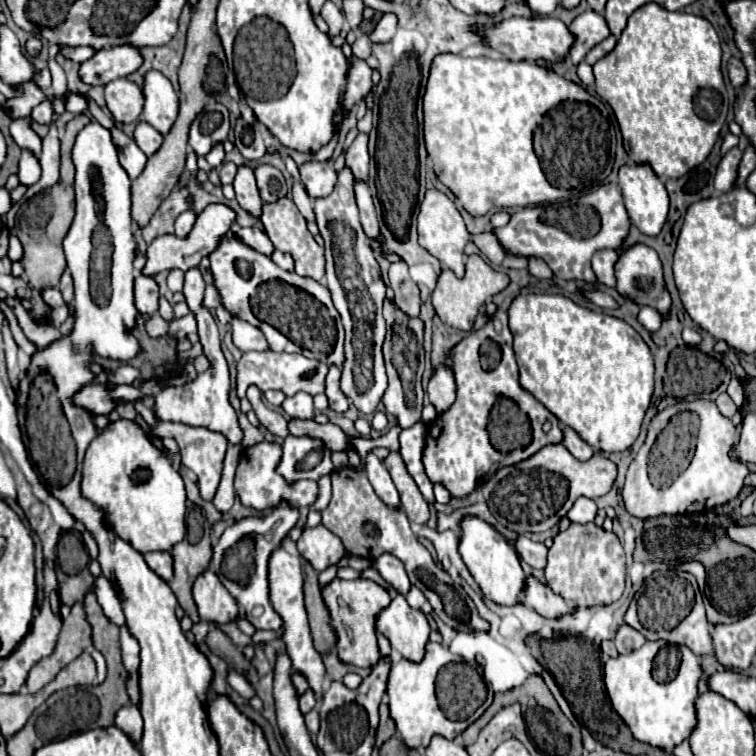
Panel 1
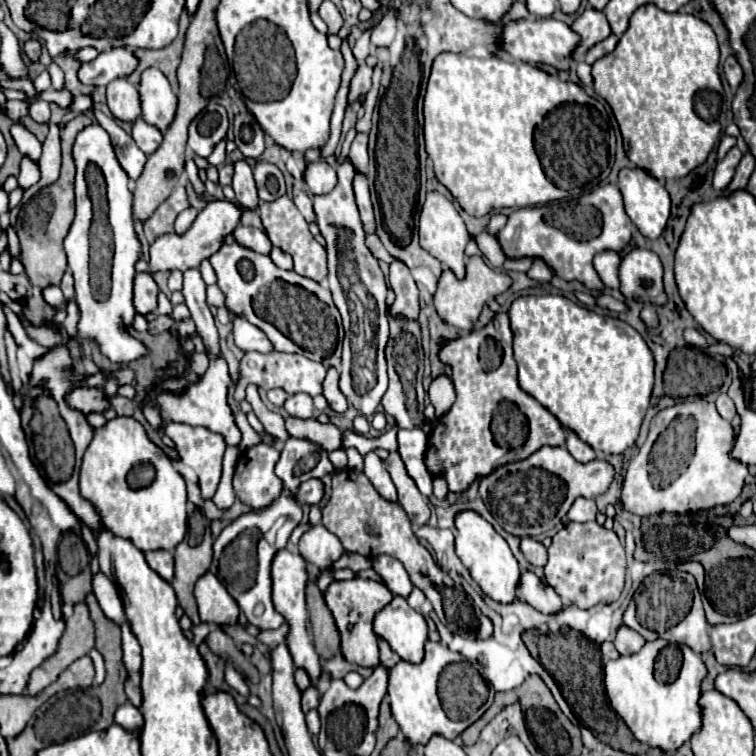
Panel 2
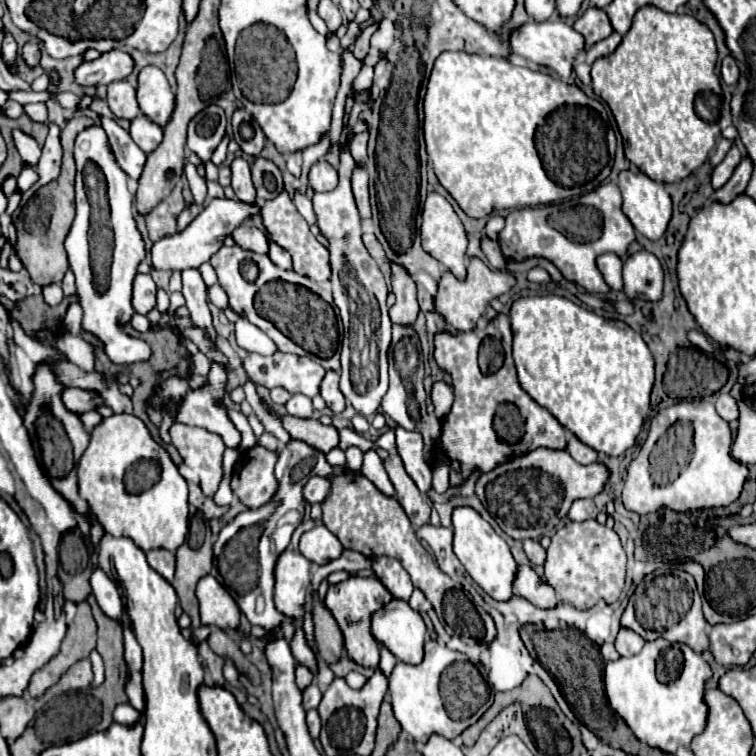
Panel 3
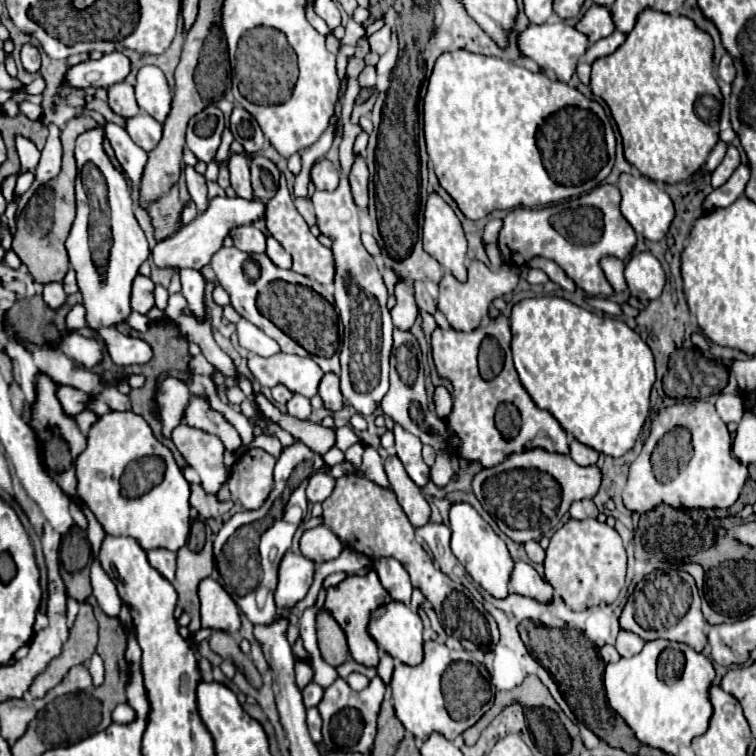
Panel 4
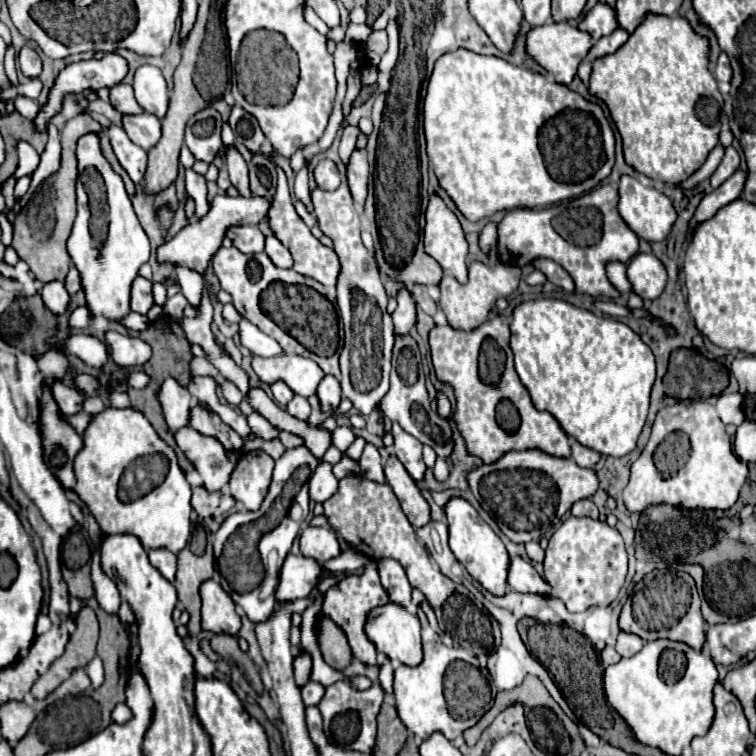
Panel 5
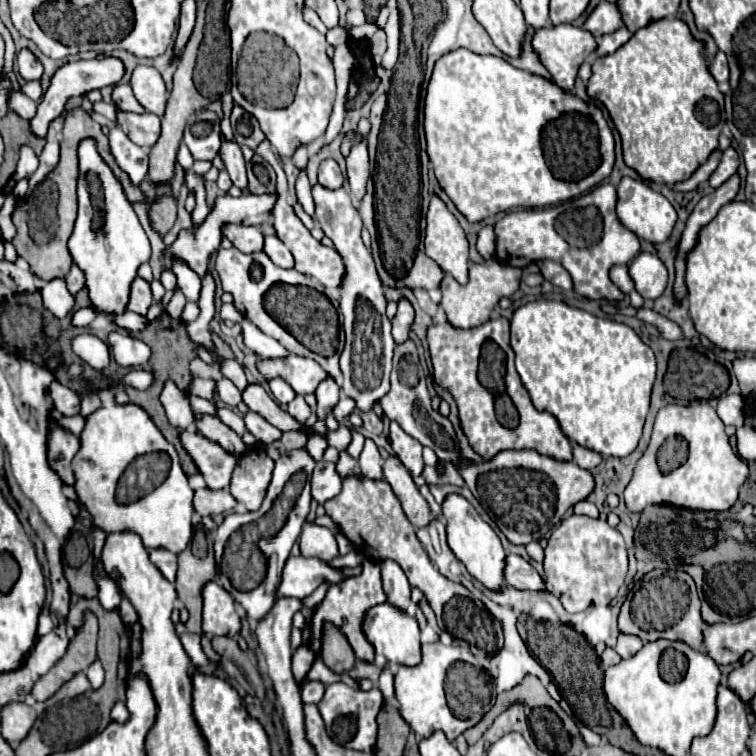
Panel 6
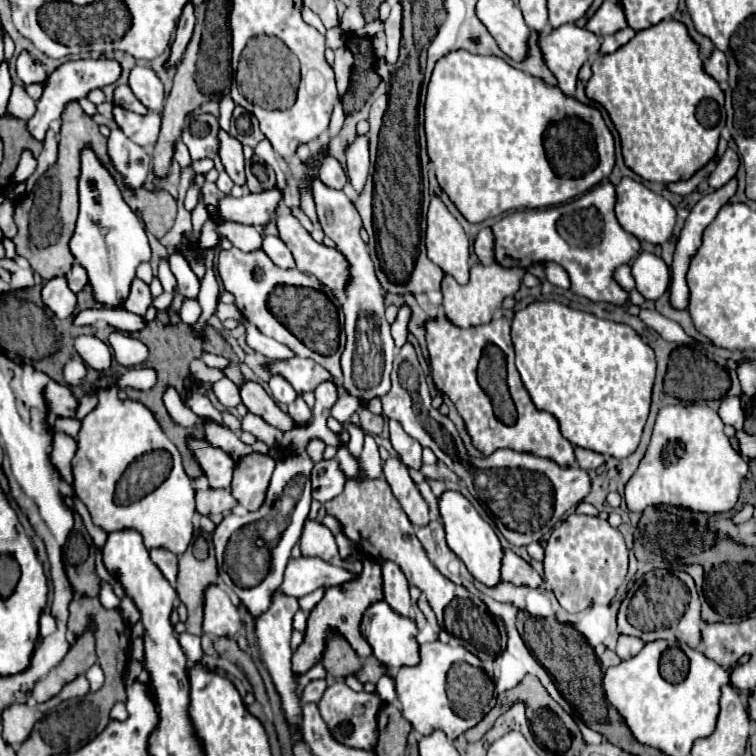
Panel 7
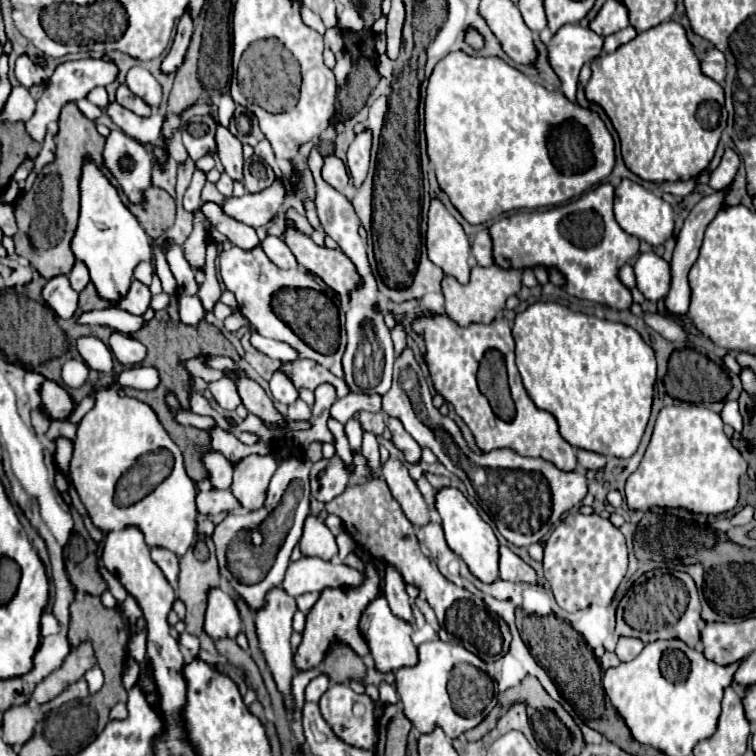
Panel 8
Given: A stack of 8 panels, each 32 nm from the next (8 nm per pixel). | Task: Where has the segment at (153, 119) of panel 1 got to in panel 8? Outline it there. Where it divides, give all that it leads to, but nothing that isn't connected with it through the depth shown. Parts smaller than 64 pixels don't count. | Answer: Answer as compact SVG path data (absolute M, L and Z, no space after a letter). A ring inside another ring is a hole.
M132 66L126 74L126 86L140 98L144 98L152 108L160 106L160 98L162 98L162 88L160 84L154 80L154 76L142 68L142 66Z

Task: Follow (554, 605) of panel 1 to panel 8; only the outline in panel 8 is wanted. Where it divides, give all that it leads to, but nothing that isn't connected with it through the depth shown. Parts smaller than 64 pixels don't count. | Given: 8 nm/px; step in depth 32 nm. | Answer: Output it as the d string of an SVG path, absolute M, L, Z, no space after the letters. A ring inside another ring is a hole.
M500 546L500 578L512 582L536 582L536 572L508 546Z

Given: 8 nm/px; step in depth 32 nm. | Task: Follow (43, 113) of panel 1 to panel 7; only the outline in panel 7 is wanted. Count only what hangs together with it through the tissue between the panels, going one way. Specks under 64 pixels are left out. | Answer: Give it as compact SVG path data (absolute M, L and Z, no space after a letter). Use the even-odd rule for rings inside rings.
M13 85L6 116L18 118L18 120L30 120L34 116L34 112L36 112L36 102L28 96L24 86Z

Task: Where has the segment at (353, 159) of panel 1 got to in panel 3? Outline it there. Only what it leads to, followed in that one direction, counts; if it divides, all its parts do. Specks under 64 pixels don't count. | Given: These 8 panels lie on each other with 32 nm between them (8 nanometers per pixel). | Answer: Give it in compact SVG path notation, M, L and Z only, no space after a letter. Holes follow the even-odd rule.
M362 132L362 134L354 136L350 152L352 152L356 162L366 162L366 144L368 144L368 132Z

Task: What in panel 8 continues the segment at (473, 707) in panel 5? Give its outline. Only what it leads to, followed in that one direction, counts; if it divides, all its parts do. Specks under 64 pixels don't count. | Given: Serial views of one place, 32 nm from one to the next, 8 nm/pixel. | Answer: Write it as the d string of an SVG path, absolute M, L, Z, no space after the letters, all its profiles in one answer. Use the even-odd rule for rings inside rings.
M434 640L418 646L418 664L396 672L396 688L408 720L428 734L440 726L448 738L458 738L466 730L478 726L496 706L494 682L486 674L486 664L464 646Z

